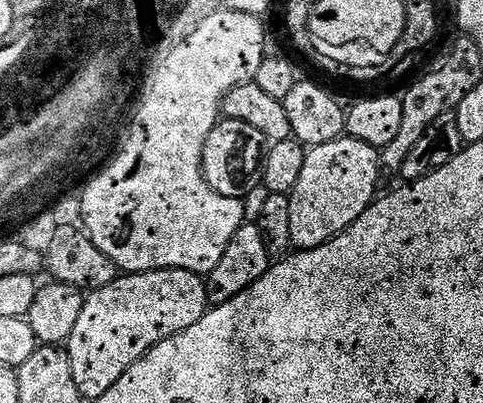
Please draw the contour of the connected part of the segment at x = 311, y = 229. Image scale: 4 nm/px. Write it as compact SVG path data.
M343 136L335 142L313 147L304 160L304 172L296 188L288 195L290 199L290 240L299 251L315 250L343 234L365 210L375 201L374 185L378 182L379 147L369 146L360 140Z

